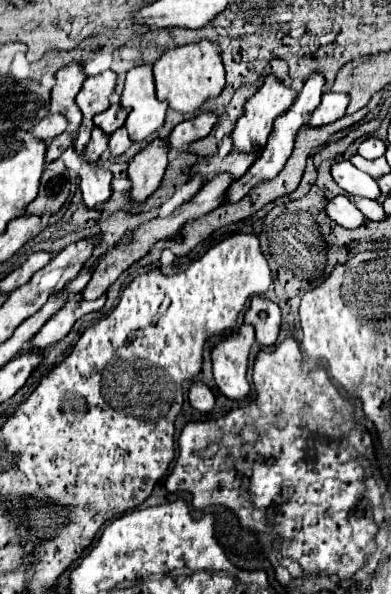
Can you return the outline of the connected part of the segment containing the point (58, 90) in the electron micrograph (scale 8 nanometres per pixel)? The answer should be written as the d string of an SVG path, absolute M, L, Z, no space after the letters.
M71 63L63 69L59 69L55 79L57 79L57 83L51 91L51 113L65 115L69 121L67 131L77 133L77 129L81 125L81 111L75 105L75 97L81 91L81 85L87 79L87 75L83 73L83 67L79 63Z

